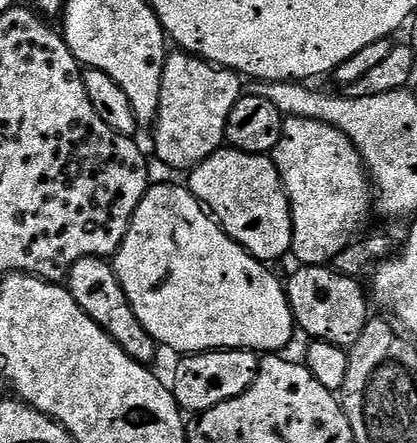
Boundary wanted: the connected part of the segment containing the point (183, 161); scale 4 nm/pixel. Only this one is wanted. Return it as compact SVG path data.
M171 52L161 76L161 104L153 123L155 152L167 166L192 170L222 149L226 141L229 112L244 93L244 79L234 70L224 70L195 54Z

